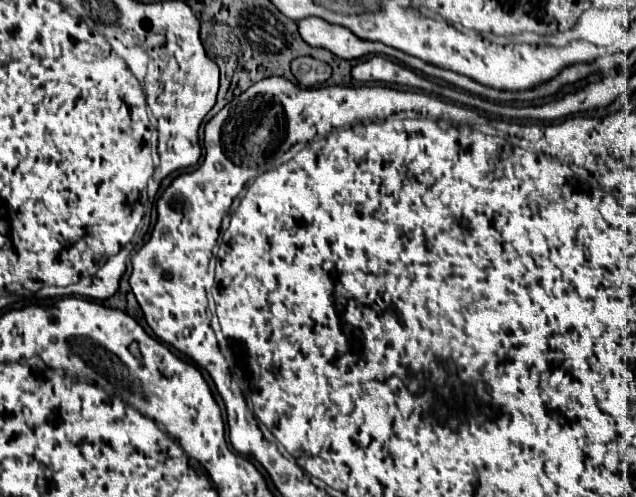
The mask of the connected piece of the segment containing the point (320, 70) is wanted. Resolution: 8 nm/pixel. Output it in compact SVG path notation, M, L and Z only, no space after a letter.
M304 56L292 62L292 74L300 82L300 86L318 86L332 76L332 68L326 62L320 62L312 56Z

